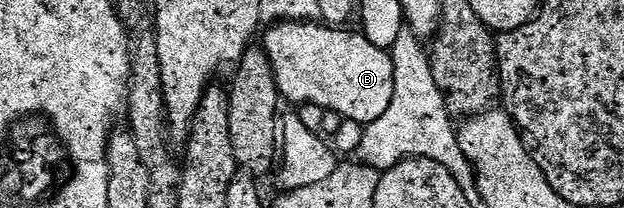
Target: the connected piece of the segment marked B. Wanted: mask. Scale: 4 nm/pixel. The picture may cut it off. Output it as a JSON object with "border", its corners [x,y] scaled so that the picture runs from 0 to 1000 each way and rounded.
{"border":[[[452,96],[449,115],[439,139],[423,144],[421,231],[434,284],[444,433],[458,490],[471,486],[476,514],[505,495],[529,543],[540,543],[551,577],[569,577],[582,606],[607,572],[607,553],[627,514],[627,476],[633,457],[633,322],[625,240],[601,226],[601,207],[590,197],[583,159],[564,159],[559,130],[529,130],[500,101]]]}

